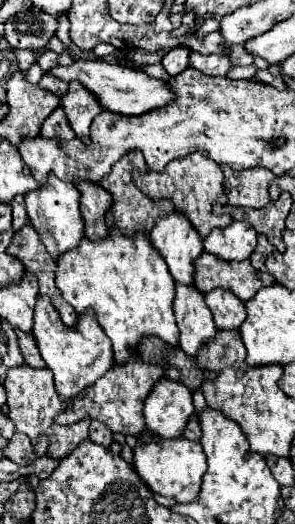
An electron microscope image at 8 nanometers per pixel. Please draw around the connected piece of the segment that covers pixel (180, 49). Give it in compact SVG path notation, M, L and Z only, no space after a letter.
M177 46L169 54L163 56L161 64L165 66L165 70L171 76L177 76L179 72L183 72L189 66L189 54L191 54L191 50L187 46Z

